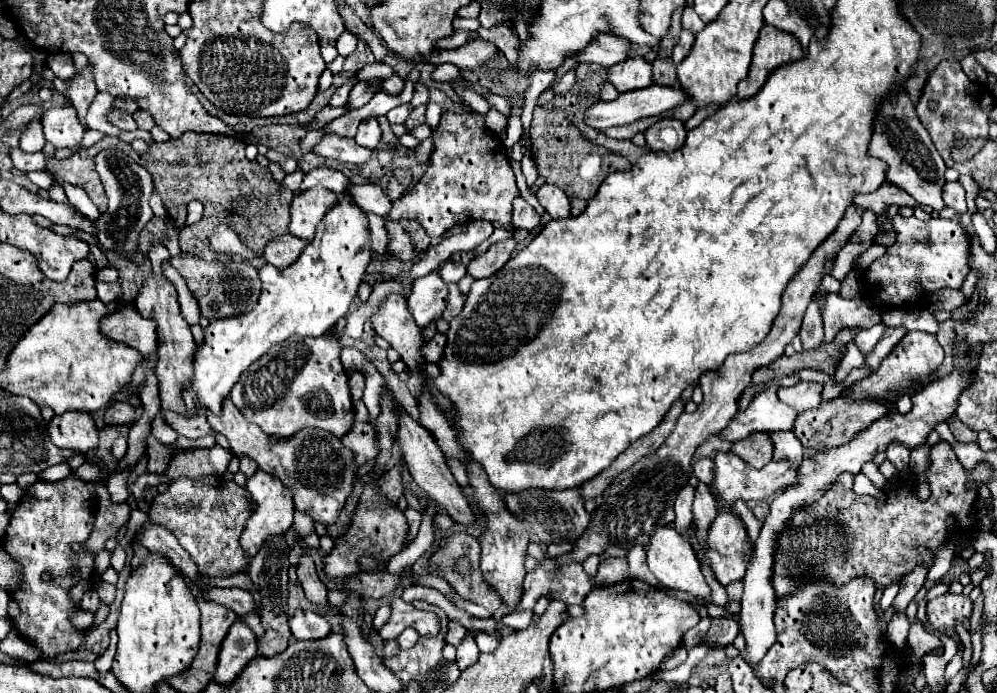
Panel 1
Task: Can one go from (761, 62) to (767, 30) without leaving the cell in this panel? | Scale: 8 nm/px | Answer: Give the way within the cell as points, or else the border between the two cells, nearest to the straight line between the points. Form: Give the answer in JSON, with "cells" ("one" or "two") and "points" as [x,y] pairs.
{"cells":"one","points":[[766,46]]}

